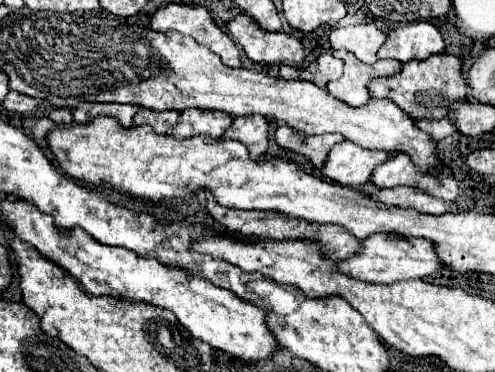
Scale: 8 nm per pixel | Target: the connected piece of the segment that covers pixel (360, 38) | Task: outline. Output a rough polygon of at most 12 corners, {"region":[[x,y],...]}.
{"region":[[375,25],[339,27],[331,49],[347,49],[373,65],[387,35]]}

